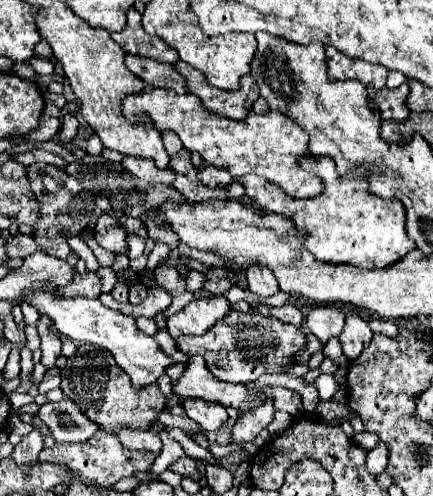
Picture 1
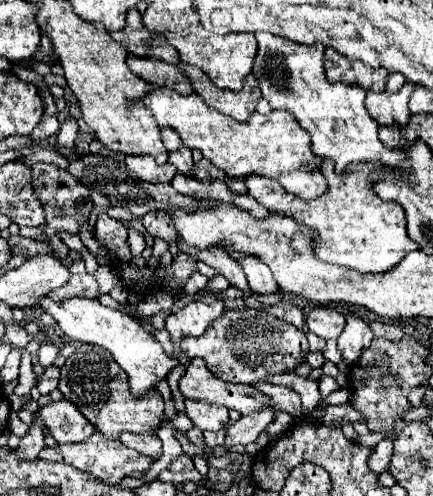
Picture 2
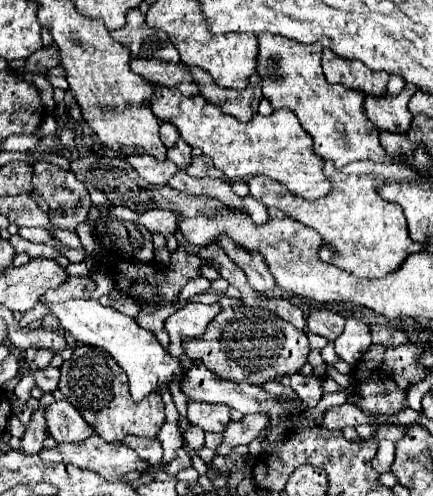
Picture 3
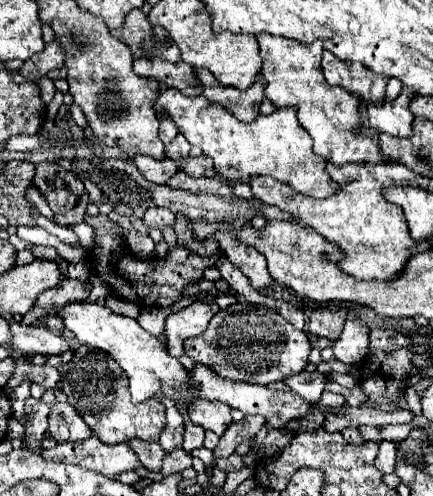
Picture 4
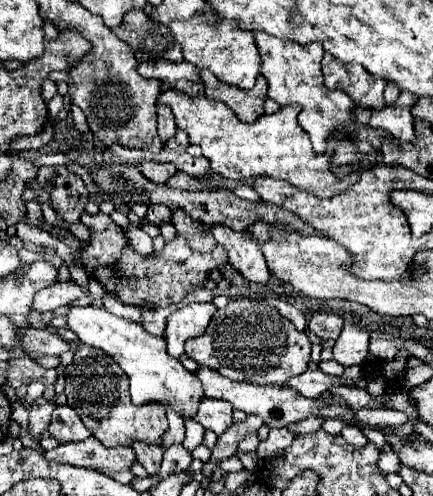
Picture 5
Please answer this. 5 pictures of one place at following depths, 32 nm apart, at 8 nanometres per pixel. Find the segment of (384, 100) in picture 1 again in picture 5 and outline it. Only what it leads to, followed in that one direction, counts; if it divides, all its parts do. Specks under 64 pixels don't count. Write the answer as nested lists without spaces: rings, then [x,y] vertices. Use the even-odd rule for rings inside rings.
[[[400,92],[400,98],[396,100],[396,104],[388,104],[382,110],[372,112],[370,126],[384,130],[386,134],[398,140],[412,140],[414,116],[410,114],[410,108],[414,100],[416,96],[412,96],[412,92]]]

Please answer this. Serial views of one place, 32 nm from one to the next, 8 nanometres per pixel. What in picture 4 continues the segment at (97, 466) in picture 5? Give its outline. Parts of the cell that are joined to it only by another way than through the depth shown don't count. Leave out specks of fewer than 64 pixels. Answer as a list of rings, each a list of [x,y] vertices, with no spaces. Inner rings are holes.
[[[90,436],[88,440],[82,440],[76,444],[56,444],[56,448],[42,450],[40,454],[44,456],[44,460],[76,464],[76,466],[100,472],[110,480],[122,472],[136,470],[142,466],[142,462],[138,460],[132,448],[128,448],[126,444],[108,446],[100,442],[98,436]]]

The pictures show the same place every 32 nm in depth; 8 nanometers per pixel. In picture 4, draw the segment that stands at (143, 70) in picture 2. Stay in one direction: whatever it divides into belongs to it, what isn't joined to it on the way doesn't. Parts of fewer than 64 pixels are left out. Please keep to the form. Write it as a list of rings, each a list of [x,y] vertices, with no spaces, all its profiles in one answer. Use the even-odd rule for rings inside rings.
[[[134,60],[134,72],[160,82],[160,86],[178,88],[180,92],[186,90],[192,96],[202,92],[202,86],[198,84],[194,76],[194,68],[186,62],[164,62],[164,60]]]

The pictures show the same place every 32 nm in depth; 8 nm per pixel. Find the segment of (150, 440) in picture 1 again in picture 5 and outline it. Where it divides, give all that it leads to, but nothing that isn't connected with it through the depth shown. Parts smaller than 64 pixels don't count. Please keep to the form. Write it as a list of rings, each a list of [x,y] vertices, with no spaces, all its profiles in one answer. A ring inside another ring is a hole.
[[[136,442],[136,444],[132,446],[132,450],[136,452],[138,462],[146,468],[148,474],[158,474],[160,464],[162,464],[162,454],[164,454],[164,448],[162,448],[162,446],[140,444],[140,442]]]

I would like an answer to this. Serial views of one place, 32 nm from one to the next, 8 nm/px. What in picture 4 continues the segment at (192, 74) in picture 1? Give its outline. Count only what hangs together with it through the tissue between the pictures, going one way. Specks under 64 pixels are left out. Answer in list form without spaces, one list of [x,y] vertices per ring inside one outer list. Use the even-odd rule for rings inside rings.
[[[198,68],[196,78],[202,86],[202,94],[214,104],[222,104],[228,112],[232,112],[238,120],[250,122],[258,116],[260,102],[264,98],[264,78],[256,74],[254,84],[248,90],[236,90],[228,86],[220,86],[208,70]]]

